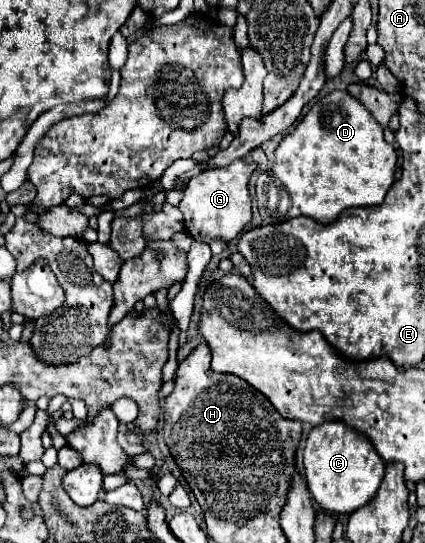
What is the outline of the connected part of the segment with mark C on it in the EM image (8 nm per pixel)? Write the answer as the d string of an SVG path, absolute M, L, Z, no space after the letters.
M327 421L311 429L303 451L303 467L313 501L317 501L319 507L329 513L353 513L357 507L369 503L385 473L385 461L379 457L379 453L375 453L371 441L367 441L367 437L363 437L359 431L343 425L343 421Z

